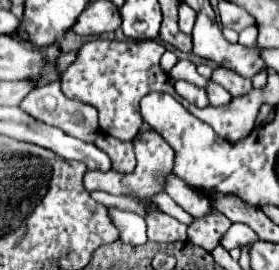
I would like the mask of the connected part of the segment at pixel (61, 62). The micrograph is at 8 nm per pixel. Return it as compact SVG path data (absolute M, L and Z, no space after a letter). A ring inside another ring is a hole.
M74 50L74 52L66 52L66 54L60 54L60 56L56 58L56 62L54 62L54 66L56 66L58 74L64 74L64 72L68 70L68 66L76 60L76 56L78 56L78 52L76 52L76 50Z

